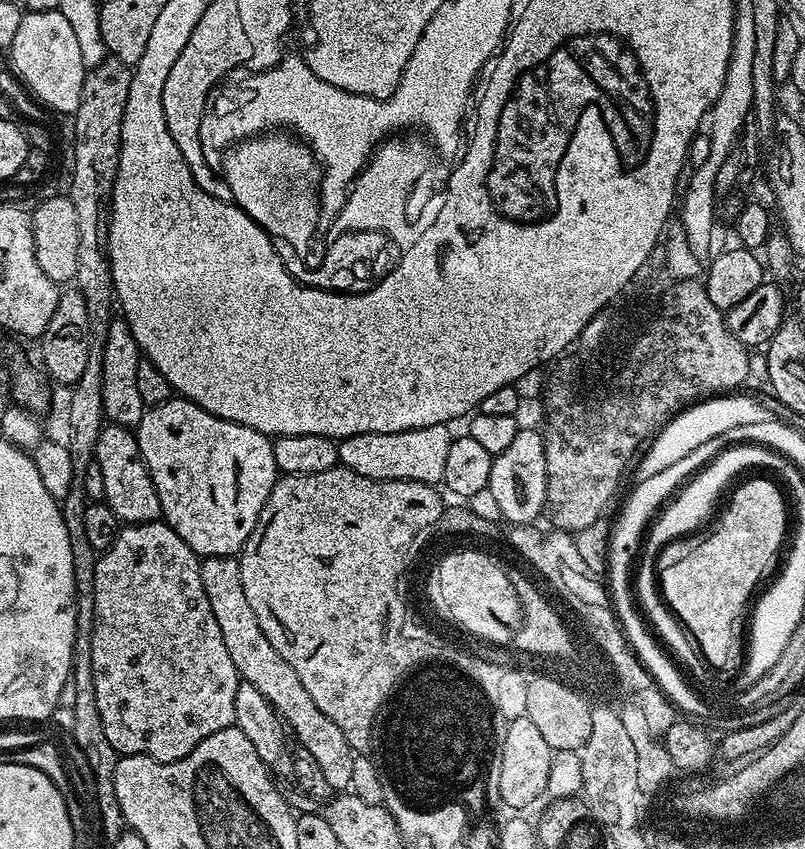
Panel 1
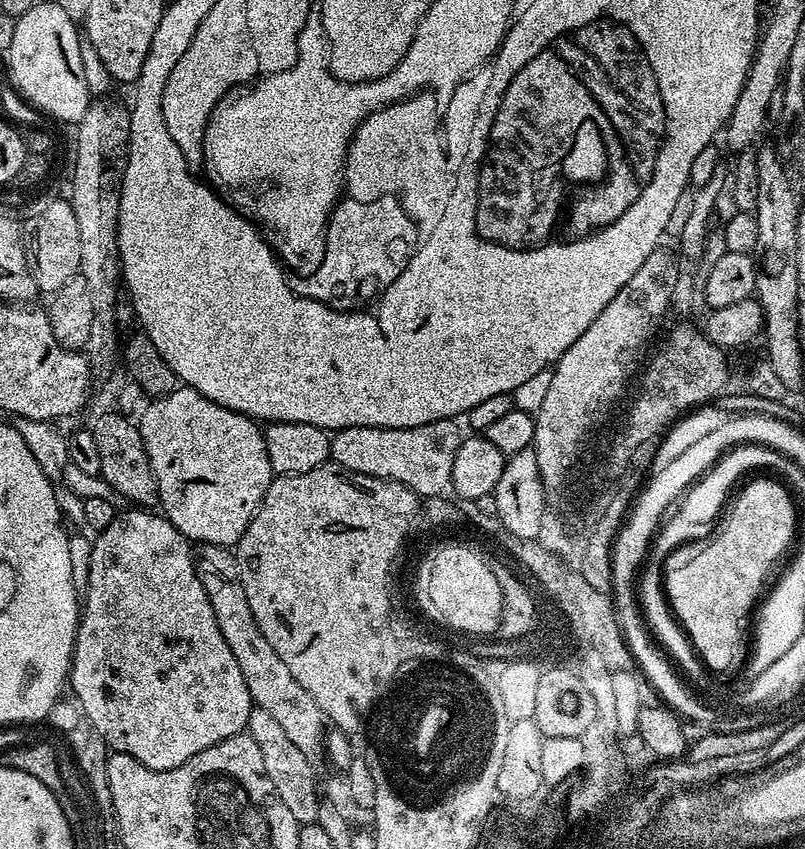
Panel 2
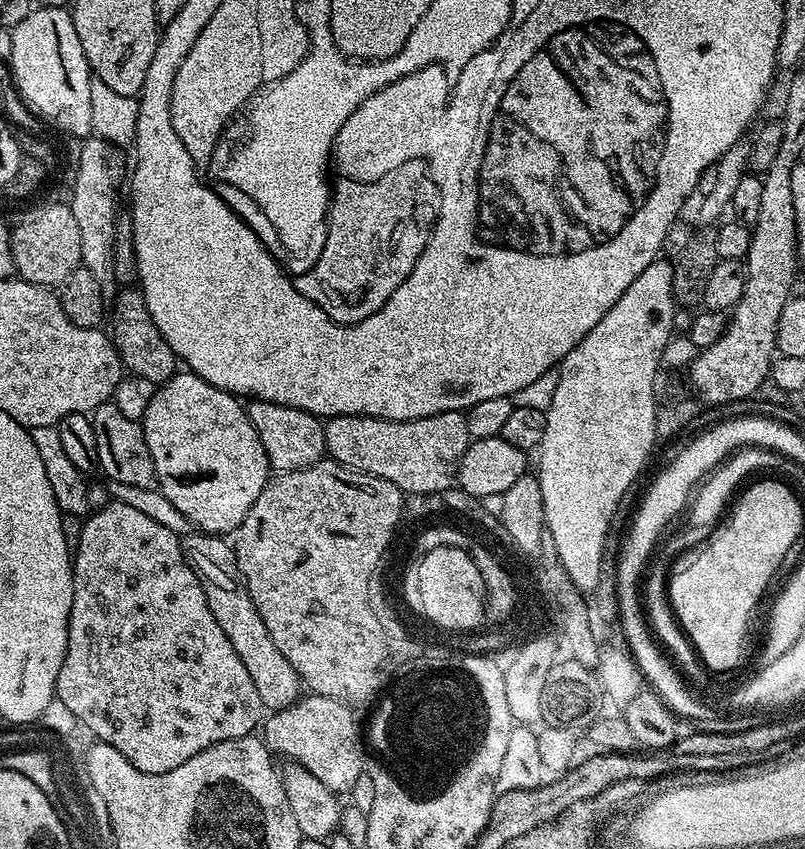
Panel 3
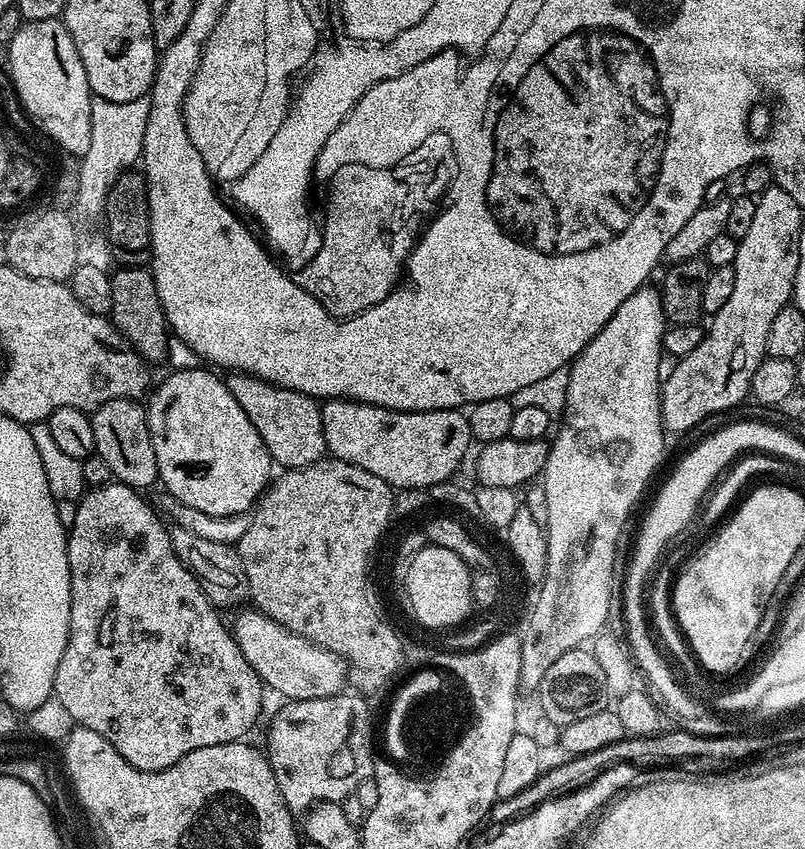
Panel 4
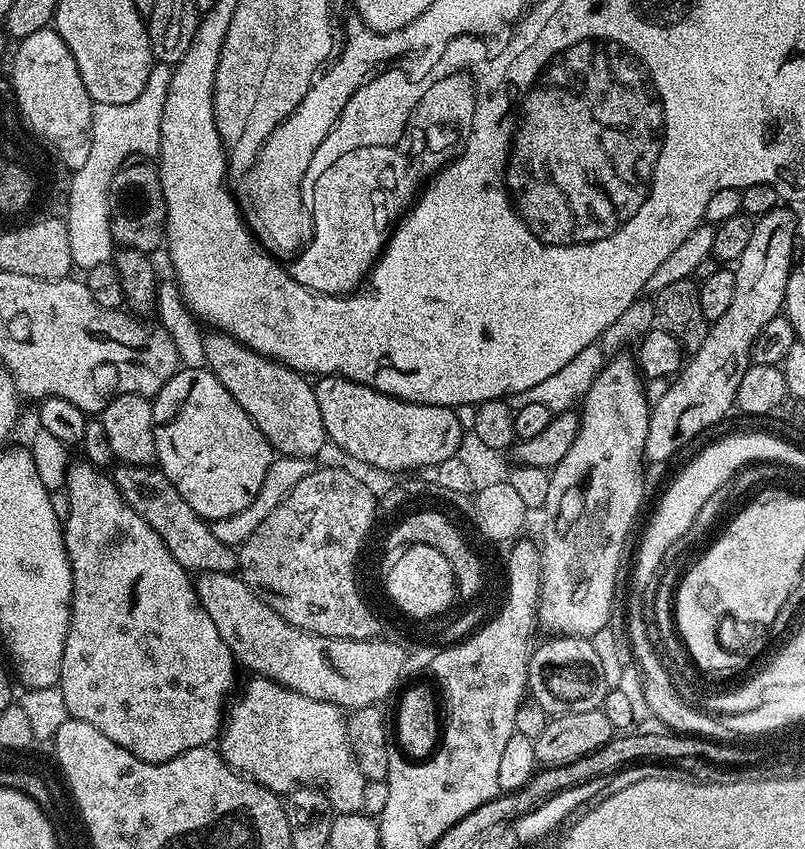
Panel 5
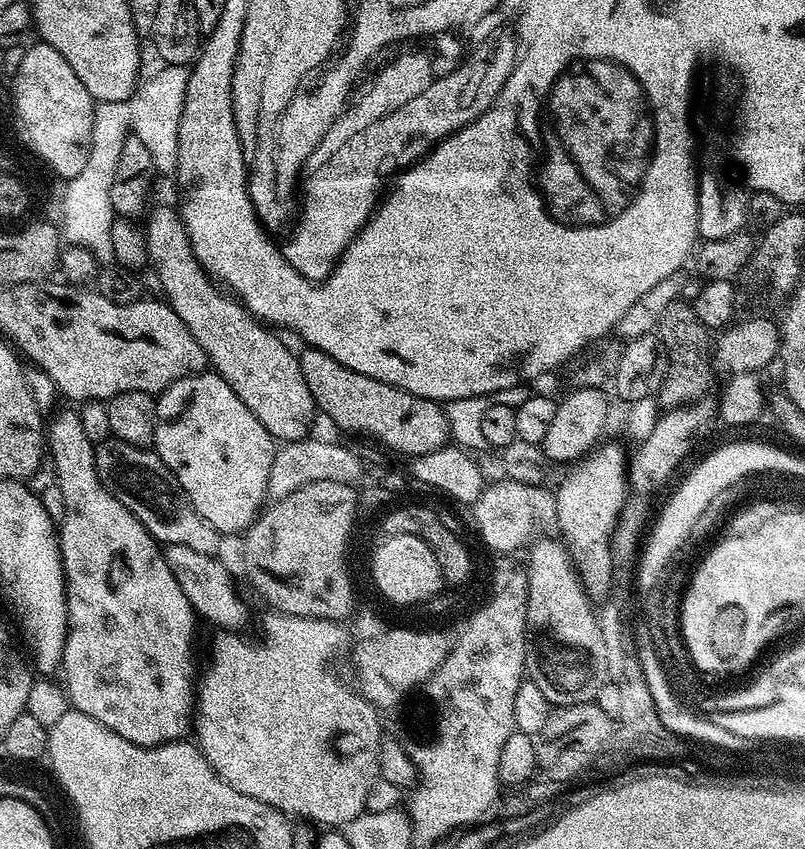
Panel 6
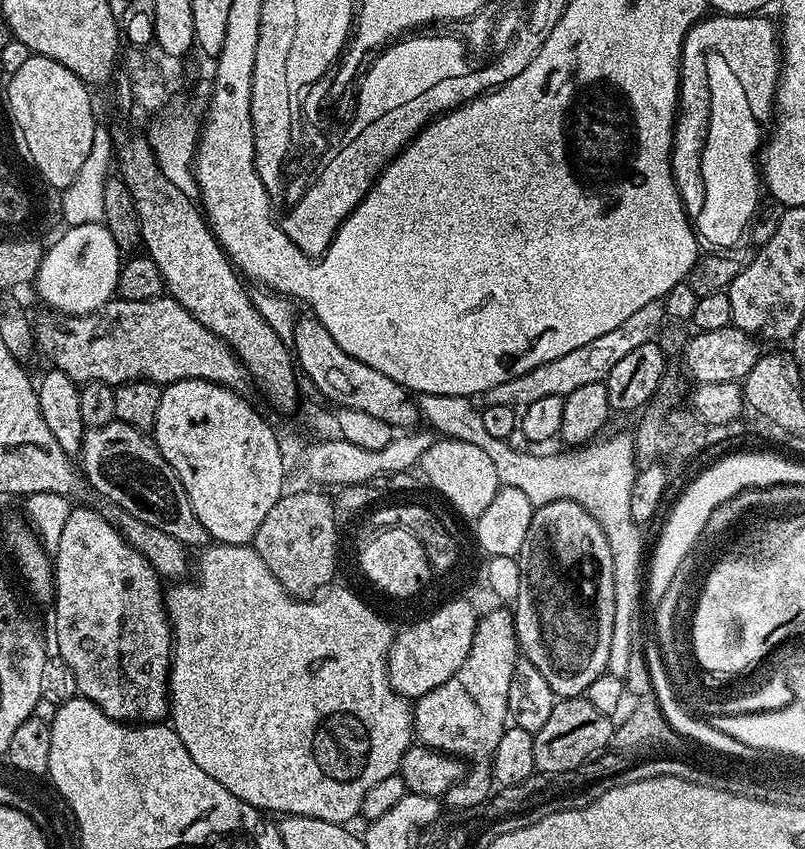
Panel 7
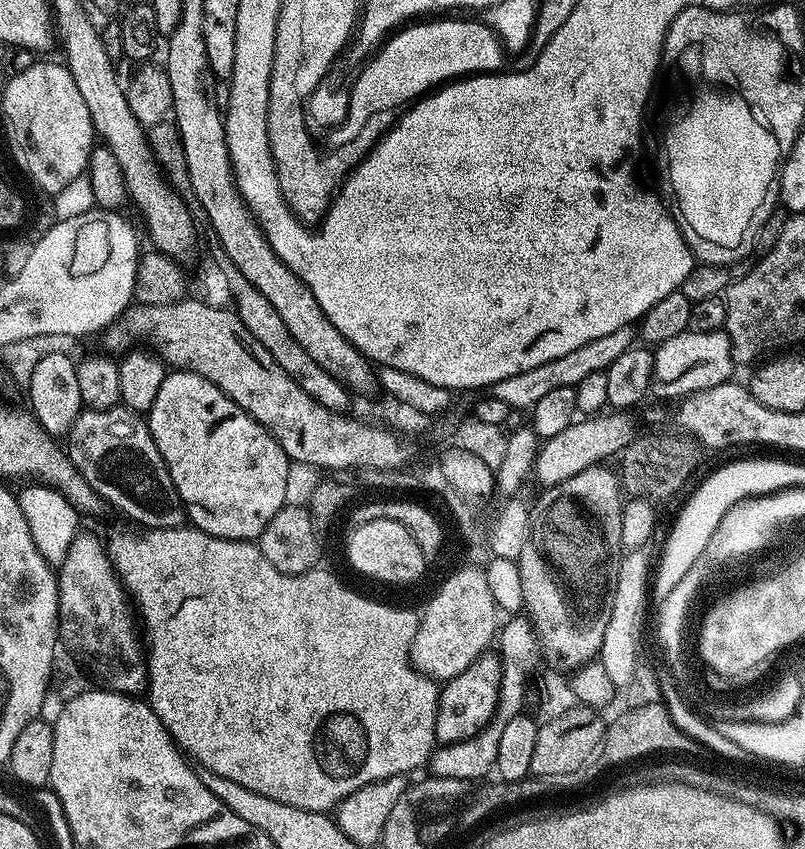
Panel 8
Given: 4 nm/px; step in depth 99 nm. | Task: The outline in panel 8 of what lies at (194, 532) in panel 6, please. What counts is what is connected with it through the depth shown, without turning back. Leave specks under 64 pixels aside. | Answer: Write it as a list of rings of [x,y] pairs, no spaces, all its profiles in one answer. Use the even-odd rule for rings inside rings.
[[[123,406],[105,412],[81,411],[74,426],[68,431],[66,451],[78,474],[82,474],[82,478],[86,478],[86,482],[90,482],[96,493],[115,511],[117,508],[118,511],[125,512],[130,519],[144,524],[140,526],[145,529],[178,528],[185,523],[186,509],[170,478],[170,470],[166,470],[166,462],[162,454],[158,454],[158,446],[154,446],[147,423],[137,413],[129,412]]]

